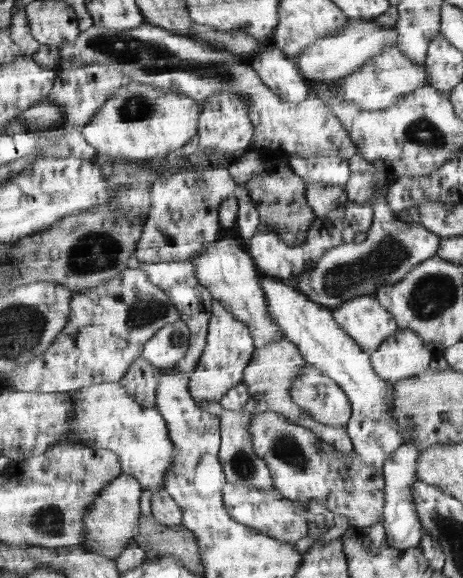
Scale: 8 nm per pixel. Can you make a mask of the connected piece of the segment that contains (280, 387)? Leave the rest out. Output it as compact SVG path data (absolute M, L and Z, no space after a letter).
M286 338L278 343L256 348L255 355L252 356L251 363L246 367L243 375L243 383L248 386L248 394L250 394L250 400L244 410L250 414L262 414L268 411L283 414L292 423L310 428L318 433L328 444L334 445L336 450L346 455L354 453L353 440L348 434L347 427L328 426L318 422L312 413L302 408L293 399L292 385L300 377L300 373L306 365L307 361L303 358L299 347Z

